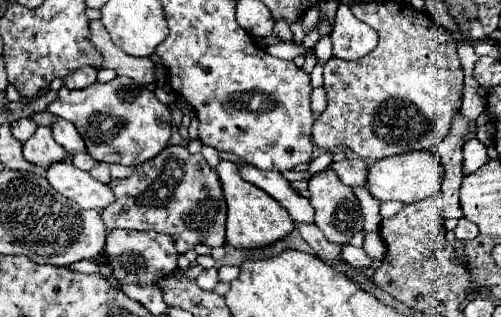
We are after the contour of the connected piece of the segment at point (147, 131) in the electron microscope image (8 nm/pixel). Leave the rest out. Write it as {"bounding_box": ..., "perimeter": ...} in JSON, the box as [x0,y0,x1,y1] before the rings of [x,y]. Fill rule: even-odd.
{"bounding_box":[46,77,172,165],"perimeter":[[[116,77],[110,83],[94,83],[86,89],[80,89],[80,91],[62,87],[58,91],[58,97],[46,107],[46,111],[72,121],[78,127],[80,135],[84,137],[92,159],[104,161],[104,163],[140,165],[140,163],[156,157],[168,145],[168,139],[170,139],[172,115],[170,115],[168,107],[164,103],[160,103],[152,91],[148,91],[142,85],[136,85],[136,81],[132,81],[128,77]]]}

